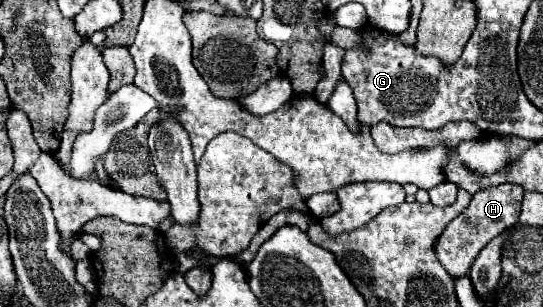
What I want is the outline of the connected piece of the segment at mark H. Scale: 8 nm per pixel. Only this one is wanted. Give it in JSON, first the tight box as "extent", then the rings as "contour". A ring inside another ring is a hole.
{"extent":[436,183,524,279],"contour":[[[504,183],[504,185],[498,185],[498,187],[486,187],[478,193],[474,193],[466,211],[462,211],[462,215],[458,215],[454,221],[450,221],[446,225],[446,229],[438,237],[436,255],[438,255],[438,261],[442,263],[442,267],[450,273],[452,279],[460,279],[462,275],[468,275],[468,271],[470,271],[474,259],[478,257],[478,253],[496,235],[500,235],[504,229],[516,225],[523,197],[524,189],[518,187],[518,185]]]}

